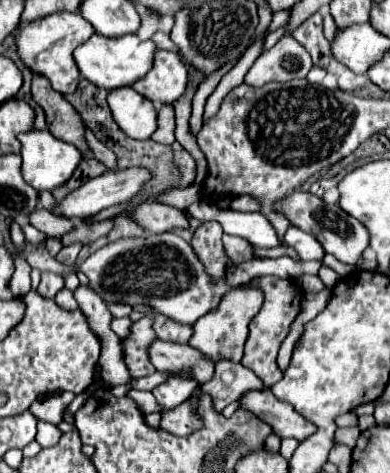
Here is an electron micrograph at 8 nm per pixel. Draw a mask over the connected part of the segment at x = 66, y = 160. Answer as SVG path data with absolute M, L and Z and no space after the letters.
M32 130L26 134L20 134L20 142L22 142L22 152L20 152L22 154L22 176L38 192L42 190L52 192L54 188L66 184L72 178L78 164L82 162L82 152L74 144L58 140L48 130Z

